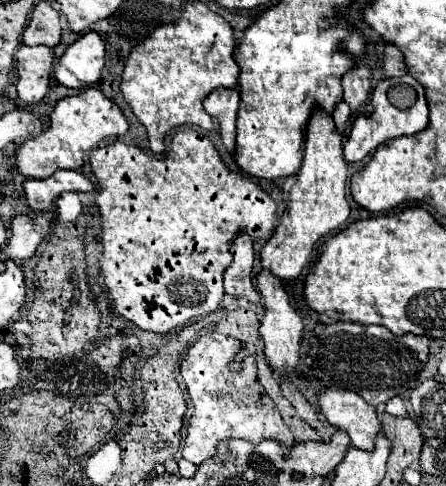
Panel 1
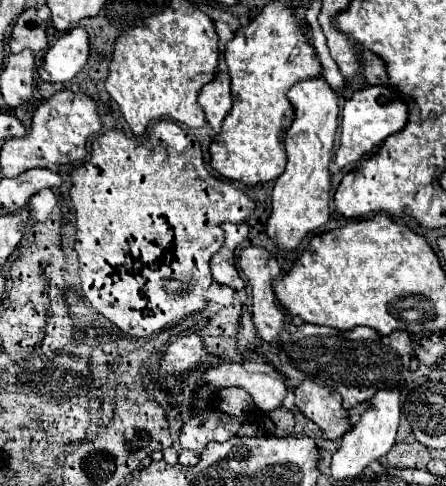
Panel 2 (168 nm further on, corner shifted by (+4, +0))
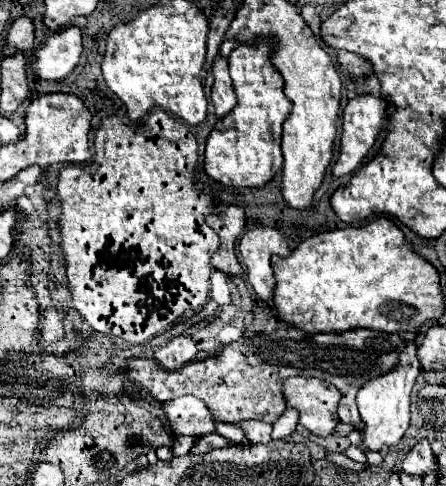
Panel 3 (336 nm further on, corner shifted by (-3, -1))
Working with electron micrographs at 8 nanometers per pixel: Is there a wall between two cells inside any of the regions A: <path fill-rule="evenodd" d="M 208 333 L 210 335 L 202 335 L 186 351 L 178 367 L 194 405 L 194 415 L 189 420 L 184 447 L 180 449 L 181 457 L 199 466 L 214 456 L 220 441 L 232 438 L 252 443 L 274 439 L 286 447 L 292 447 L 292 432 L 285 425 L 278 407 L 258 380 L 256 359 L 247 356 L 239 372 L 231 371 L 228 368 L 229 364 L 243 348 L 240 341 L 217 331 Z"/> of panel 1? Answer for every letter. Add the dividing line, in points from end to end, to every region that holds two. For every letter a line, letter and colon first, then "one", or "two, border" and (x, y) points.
A: one

